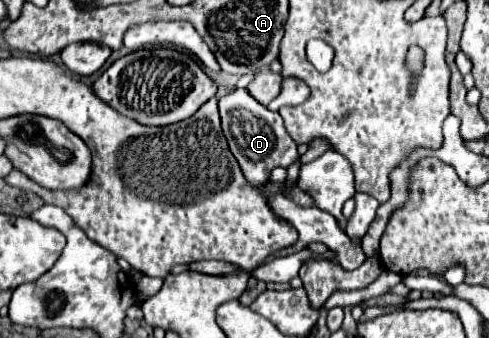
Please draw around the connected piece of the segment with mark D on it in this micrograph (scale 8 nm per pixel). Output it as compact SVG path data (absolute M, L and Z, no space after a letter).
M244 88L234 90L220 98L220 118L222 130L228 140L230 152L238 160L244 178L252 184L262 188L270 180L270 172L274 168L288 168L298 160L296 142L284 130L284 122L278 112L270 112L266 106L260 106Z

